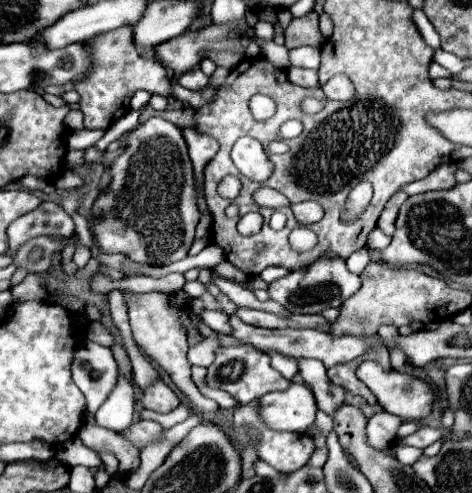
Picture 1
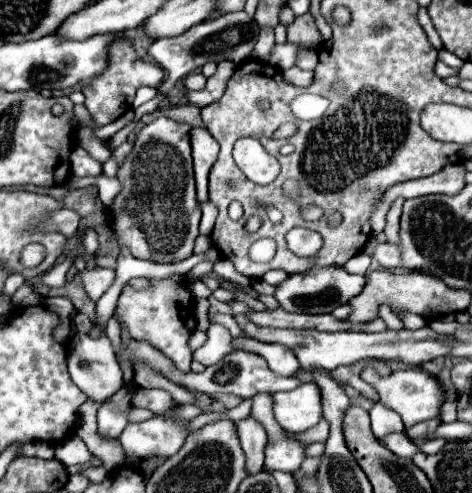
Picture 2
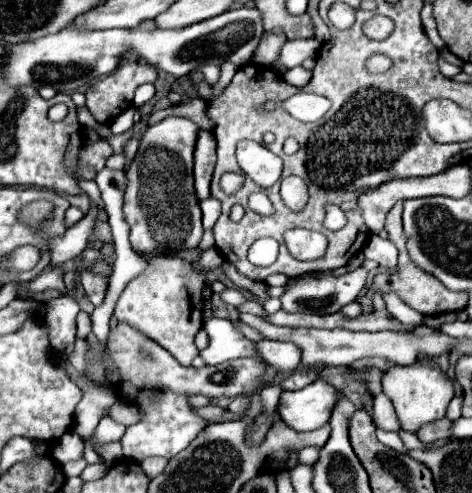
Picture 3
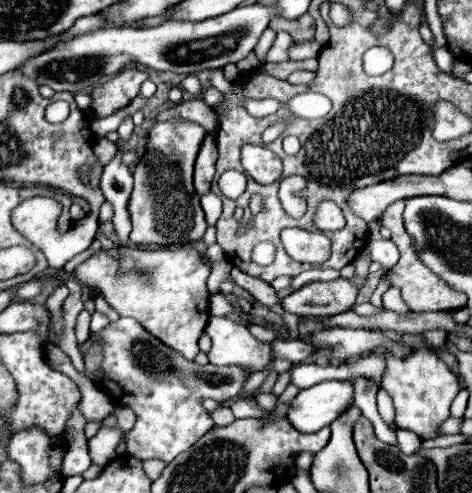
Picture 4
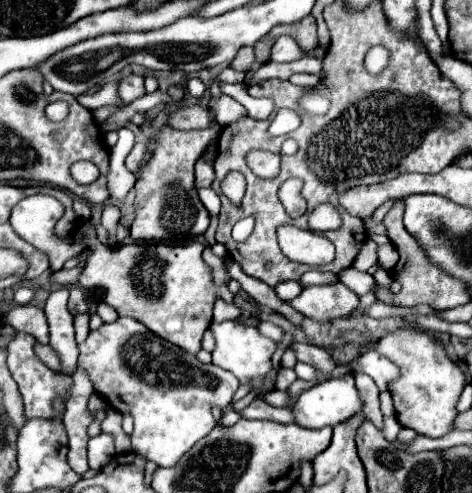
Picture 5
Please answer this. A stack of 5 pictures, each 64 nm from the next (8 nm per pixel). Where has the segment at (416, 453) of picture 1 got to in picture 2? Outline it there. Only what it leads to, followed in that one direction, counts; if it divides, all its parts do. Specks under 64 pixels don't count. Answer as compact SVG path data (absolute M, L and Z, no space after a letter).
M402 432L402 434L388 434L388 436L384 436L380 442L382 442L384 446L388 446L394 454L402 456L402 458L410 458L410 456L414 456L414 454L418 452L418 446L412 444L412 442L406 438L404 432Z

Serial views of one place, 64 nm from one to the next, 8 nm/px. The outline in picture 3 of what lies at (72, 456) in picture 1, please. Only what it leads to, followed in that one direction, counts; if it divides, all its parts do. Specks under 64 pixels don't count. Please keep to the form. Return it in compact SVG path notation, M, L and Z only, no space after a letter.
M66 432L58 440L56 448L52 450L52 458L60 464L64 464L68 460L76 460L80 456L84 456L84 440L76 432Z

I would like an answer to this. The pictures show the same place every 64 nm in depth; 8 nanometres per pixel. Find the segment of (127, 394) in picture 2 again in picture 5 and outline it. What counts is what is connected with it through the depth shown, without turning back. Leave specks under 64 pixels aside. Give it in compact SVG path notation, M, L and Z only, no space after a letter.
M100 434L96 438L90 438L88 442L88 462L92 470L100 470L104 468L104 464L108 464L108 460L114 456L114 440L112 436Z

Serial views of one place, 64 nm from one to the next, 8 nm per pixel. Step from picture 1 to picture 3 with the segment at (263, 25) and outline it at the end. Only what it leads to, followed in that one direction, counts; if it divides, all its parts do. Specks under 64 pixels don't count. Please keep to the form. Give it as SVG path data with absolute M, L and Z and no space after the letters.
M280 32L280 34L264 34L256 52L254 52L254 62L256 64L264 64L264 66L270 66L278 60L280 56L280 50L286 42L286 34Z

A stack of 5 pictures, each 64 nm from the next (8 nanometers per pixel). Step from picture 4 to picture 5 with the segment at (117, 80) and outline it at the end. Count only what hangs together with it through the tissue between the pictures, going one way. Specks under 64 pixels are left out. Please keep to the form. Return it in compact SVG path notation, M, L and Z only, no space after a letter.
M130 74L130 76L122 78L118 92L120 92L120 98L122 98L126 104L130 104L130 102L134 102L136 98L144 96L144 94L146 94L146 90L144 90L144 76Z

